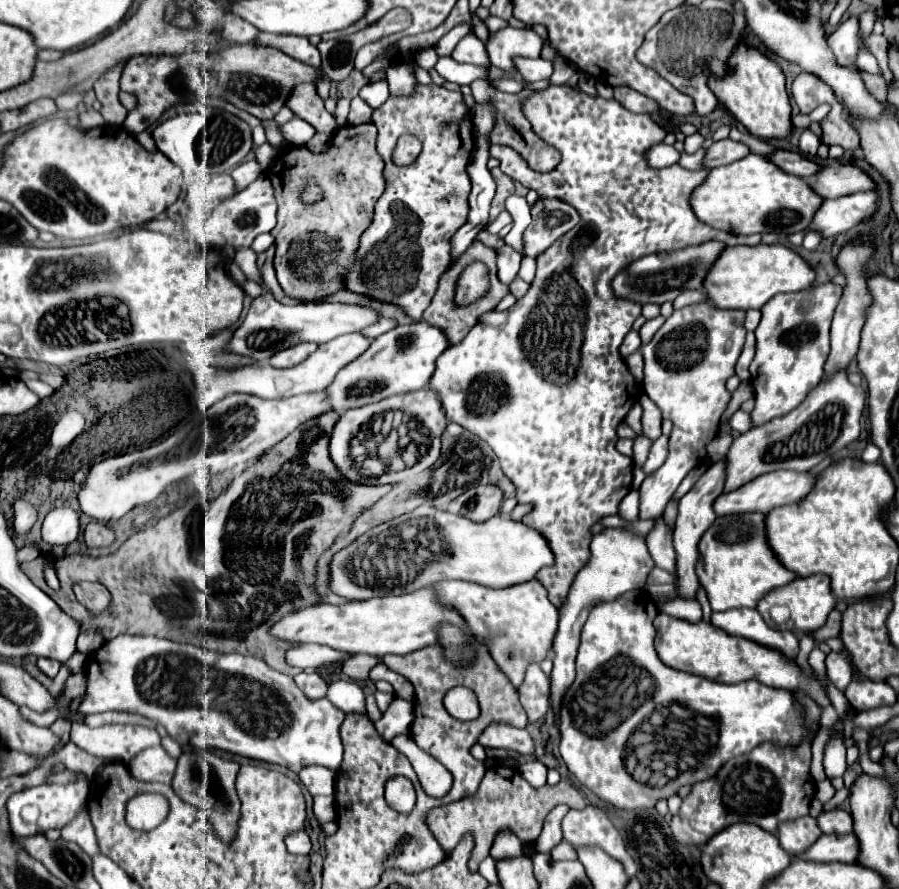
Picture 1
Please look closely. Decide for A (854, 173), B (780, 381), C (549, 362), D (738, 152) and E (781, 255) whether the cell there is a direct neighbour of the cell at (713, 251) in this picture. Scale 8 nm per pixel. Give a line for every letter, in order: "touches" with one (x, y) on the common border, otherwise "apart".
A: apart
B: apart
C: touches (657, 253)
D: apart
E: touches (711, 267)

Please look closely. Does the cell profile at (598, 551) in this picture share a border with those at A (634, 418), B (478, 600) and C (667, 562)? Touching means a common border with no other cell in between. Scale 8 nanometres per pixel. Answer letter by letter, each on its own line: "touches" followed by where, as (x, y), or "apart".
A: apart
B: touches (556, 631)
C: touches (648, 552)

